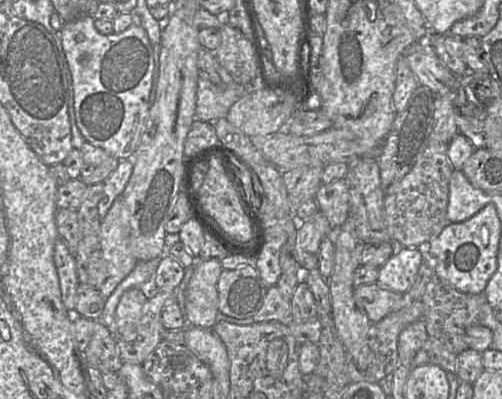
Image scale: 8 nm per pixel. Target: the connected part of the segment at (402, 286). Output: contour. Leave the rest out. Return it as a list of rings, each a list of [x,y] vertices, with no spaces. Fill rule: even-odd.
[[[397,247],[395,254],[379,268],[376,283],[396,293],[408,291],[423,263],[423,252],[422,247]]]

